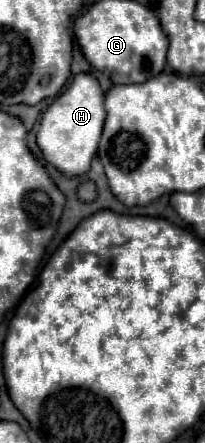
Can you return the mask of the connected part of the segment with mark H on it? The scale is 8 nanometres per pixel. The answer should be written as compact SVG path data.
M89 72L77 74L73 82L65 88L65 92L55 98L55 102L45 110L41 118L41 126L37 130L37 144L43 150L45 160L57 166L65 176L85 174L89 170L91 158L97 152L103 120L105 120L103 90L97 78Z

